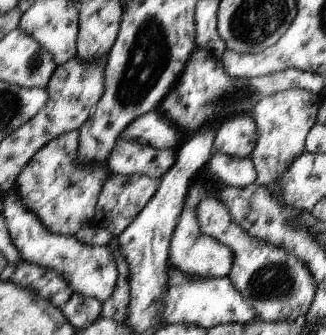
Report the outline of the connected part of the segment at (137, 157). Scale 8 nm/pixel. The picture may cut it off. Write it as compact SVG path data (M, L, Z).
M121 135L107 168L118 175L149 175L150 179L160 180L176 163L176 154L177 148L151 149Z

